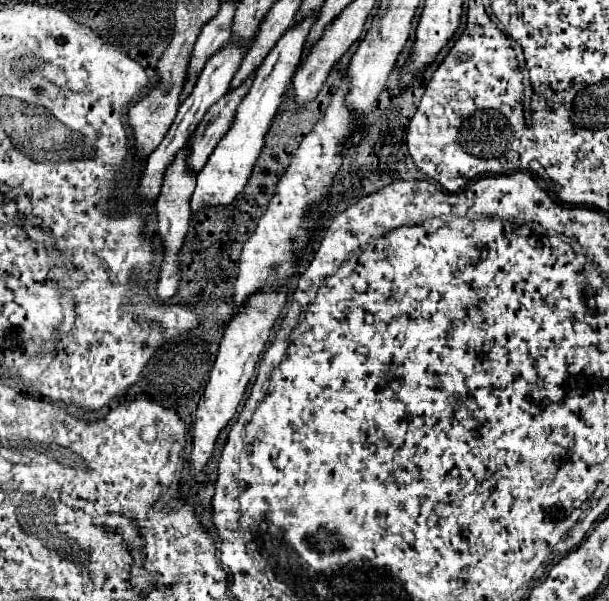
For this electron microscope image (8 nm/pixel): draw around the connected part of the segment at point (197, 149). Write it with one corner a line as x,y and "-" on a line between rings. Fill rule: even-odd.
250,75
250,81
246,85
240,85
238,89
230,89
222,99
218,99
204,115
204,121
200,121
196,133
194,133
194,145
190,147
190,167
198,173
204,163
208,161
210,153
218,145
218,141
228,133
230,123
234,123
234,113
238,105
242,103
242,97
246,97
254,75

